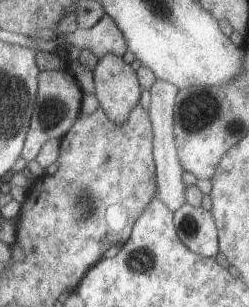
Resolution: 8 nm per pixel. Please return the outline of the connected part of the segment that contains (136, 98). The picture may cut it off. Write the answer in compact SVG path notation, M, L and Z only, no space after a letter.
M107 54L94 70L96 97L107 118L123 124L131 110L140 105L142 91L136 71L123 57Z

